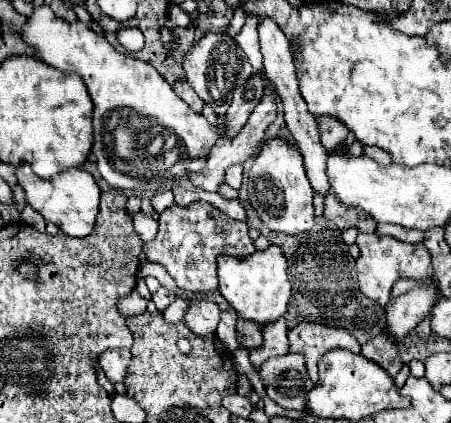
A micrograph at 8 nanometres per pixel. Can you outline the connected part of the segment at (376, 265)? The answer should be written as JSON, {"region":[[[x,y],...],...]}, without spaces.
{"region":[[[359,234],[357,236],[357,246],[361,250],[361,256],[357,258],[355,268],[357,268],[357,278],[359,278],[361,292],[365,296],[369,296],[371,300],[379,302],[381,306],[385,306],[389,302],[389,292],[391,292],[395,280],[399,280],[401,276],[409,276],[409,278],[417,278],[417,280],[433,276],[429,250],[423,244],[401,242],[401,240],[393,238],[393,236]]]}

